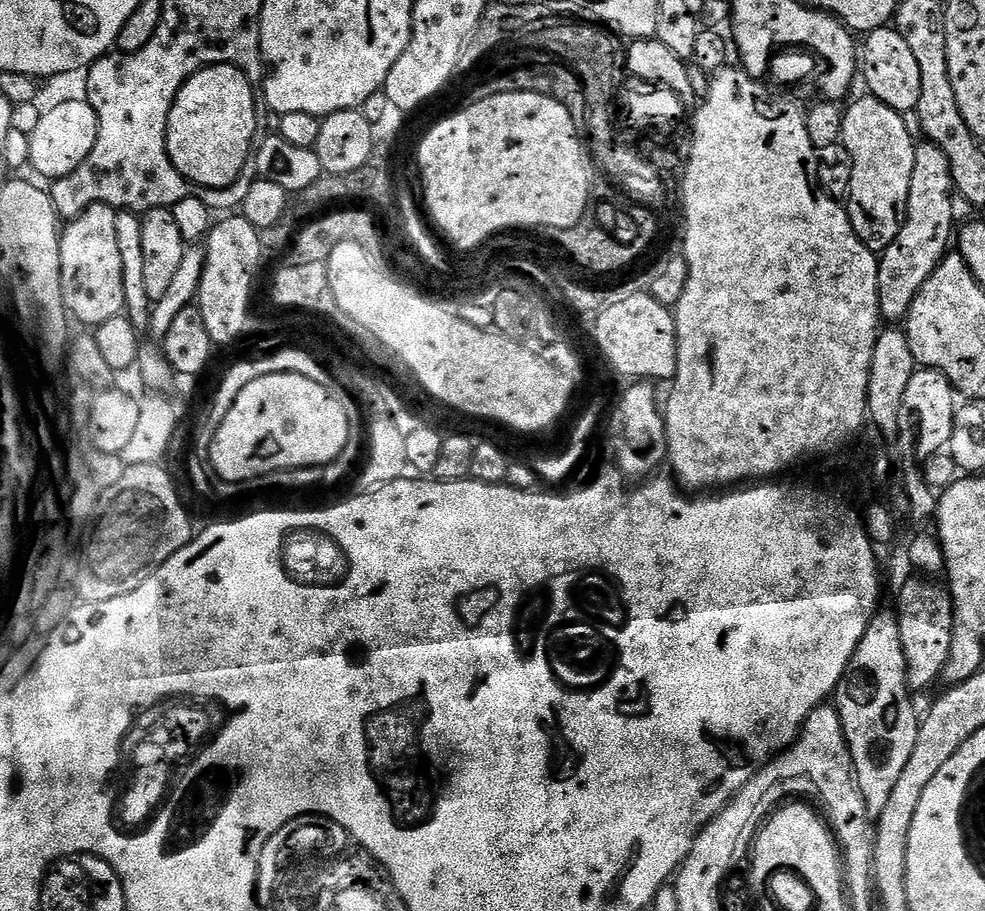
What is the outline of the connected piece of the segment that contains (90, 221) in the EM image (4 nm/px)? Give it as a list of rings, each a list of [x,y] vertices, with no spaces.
[[[108,202],[88,205],[79,213],[80,217],[62,232],[62,251],[66,261],[70,280],[76,283],[76,296],[80,299],[80,308],[96,322],[103,322],[111,316],[121,315],[125,311],[130,295],[124,282],[123,252],[119,249],[118,212]]]

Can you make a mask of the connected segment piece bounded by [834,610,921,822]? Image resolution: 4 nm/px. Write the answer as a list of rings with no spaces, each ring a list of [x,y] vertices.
[[[877,611],[866,626],[866,634],[862,634],[862,642],[858,642],[858,650],[854,650],[834,693],[834,707],[852,755],[856,785],[873,822],[886,810],[886,801],[902,770],[906,770],[910,754],[914,754],[914,742],[918,742],[921,717],[918,712],[916,716],[911,695],[896,613]]]

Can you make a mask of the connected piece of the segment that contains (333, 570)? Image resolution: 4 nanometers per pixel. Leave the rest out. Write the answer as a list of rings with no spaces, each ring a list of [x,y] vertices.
[[[292,524],[292,528],[284,528],[278,559],[284,580],[296,584],[296,588],[312,588],[312,592],[337,592],[356,572],[352,552],[348,552],[344,539],[336,536],[332,528],[320,528],[320,524]]]

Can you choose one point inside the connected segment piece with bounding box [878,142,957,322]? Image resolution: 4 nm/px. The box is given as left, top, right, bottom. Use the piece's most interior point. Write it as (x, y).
(922, 244)

